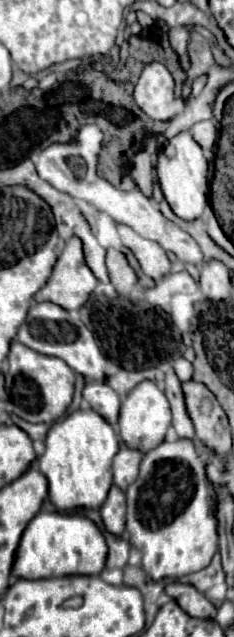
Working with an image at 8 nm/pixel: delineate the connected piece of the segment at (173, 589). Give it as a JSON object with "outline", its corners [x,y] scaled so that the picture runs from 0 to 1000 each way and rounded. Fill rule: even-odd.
{"outline":[[[731,914],[714,917],[714,932],[756,942],[756,948],[825,970],[919,970],[927,954],[825,920],[774,917],[774,914]]]}

